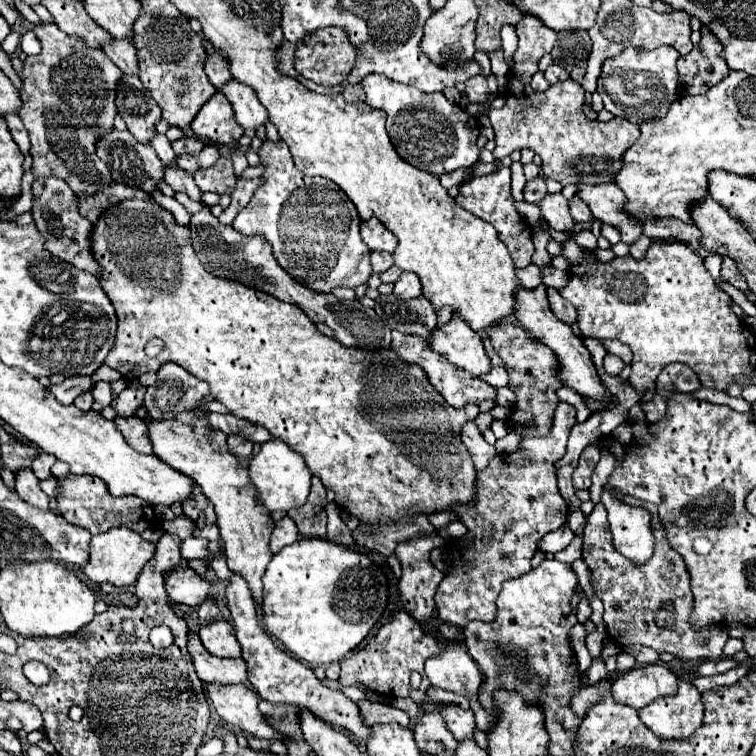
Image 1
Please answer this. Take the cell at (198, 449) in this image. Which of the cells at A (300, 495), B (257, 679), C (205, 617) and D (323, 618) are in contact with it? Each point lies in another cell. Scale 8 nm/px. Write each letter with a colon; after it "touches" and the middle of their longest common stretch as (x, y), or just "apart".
A: touches (256, 488)
B: touches (248, 588)
C: apart
D: touches (262, 581)

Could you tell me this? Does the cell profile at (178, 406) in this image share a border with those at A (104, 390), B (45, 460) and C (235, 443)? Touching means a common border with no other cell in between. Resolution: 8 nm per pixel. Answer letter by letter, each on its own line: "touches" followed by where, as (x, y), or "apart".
A: apart
B: apart
C: apart

